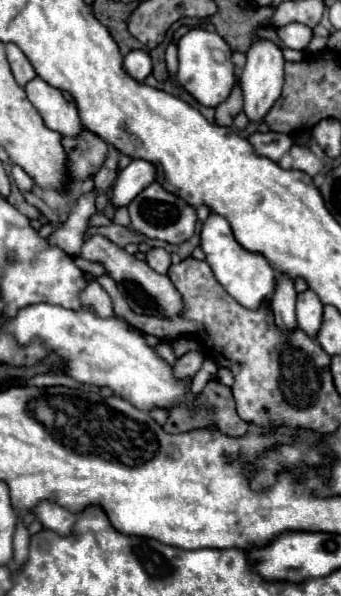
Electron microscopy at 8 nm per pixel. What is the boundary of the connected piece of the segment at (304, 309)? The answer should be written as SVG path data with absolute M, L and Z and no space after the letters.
M306 290L302 294L298 294L296 300L296 322L298 326L308 334L308 336L316 336L316 332L320 330L322 324L322 302L316 296L314 290Z

